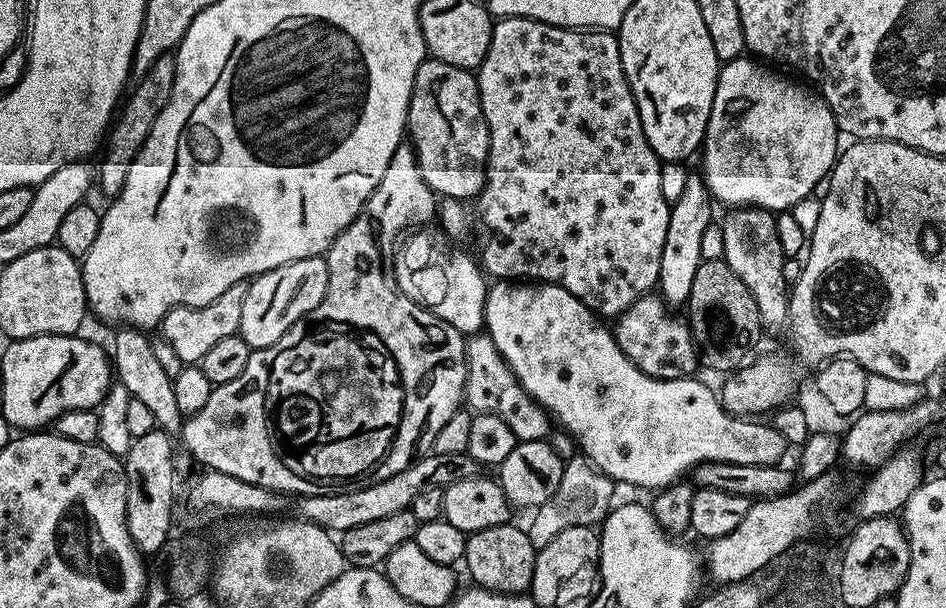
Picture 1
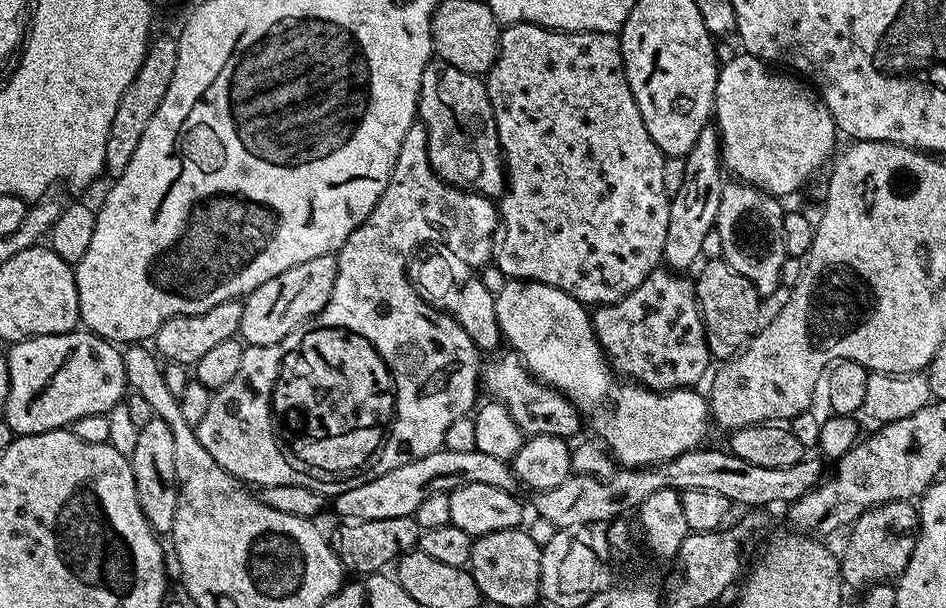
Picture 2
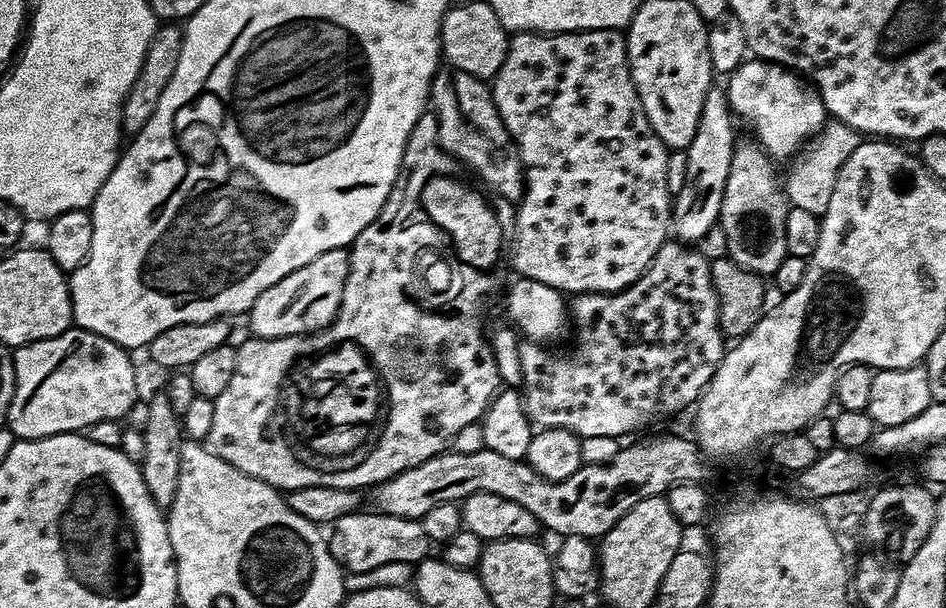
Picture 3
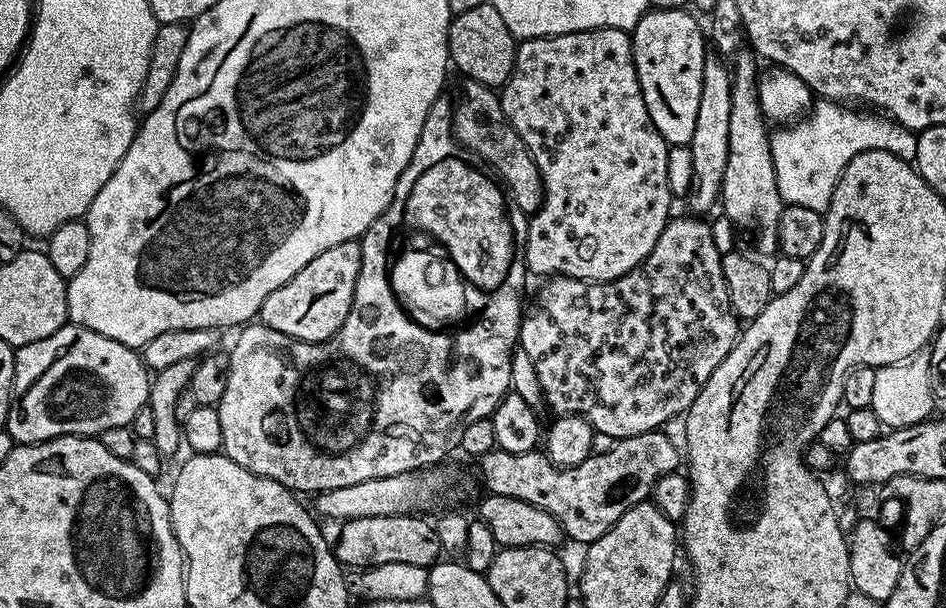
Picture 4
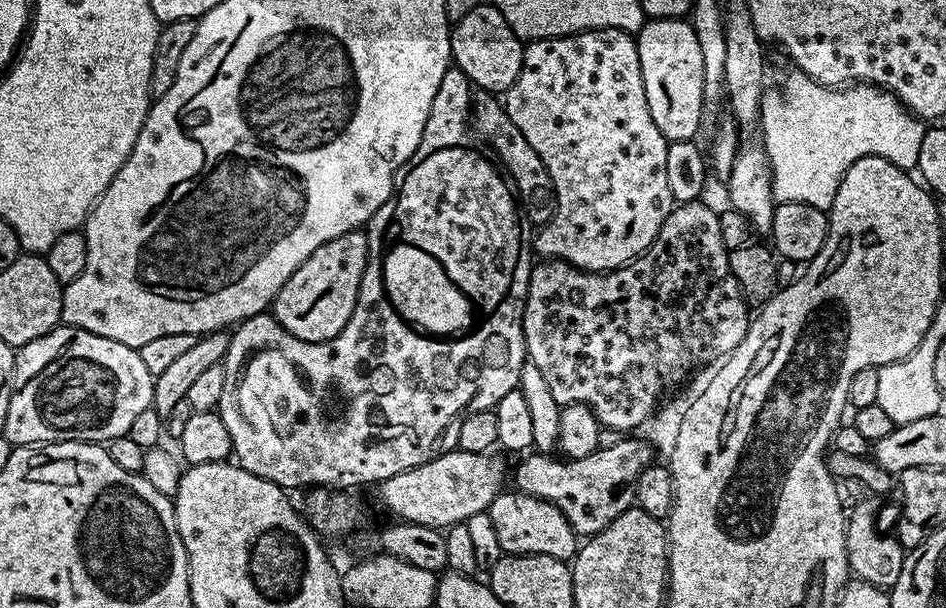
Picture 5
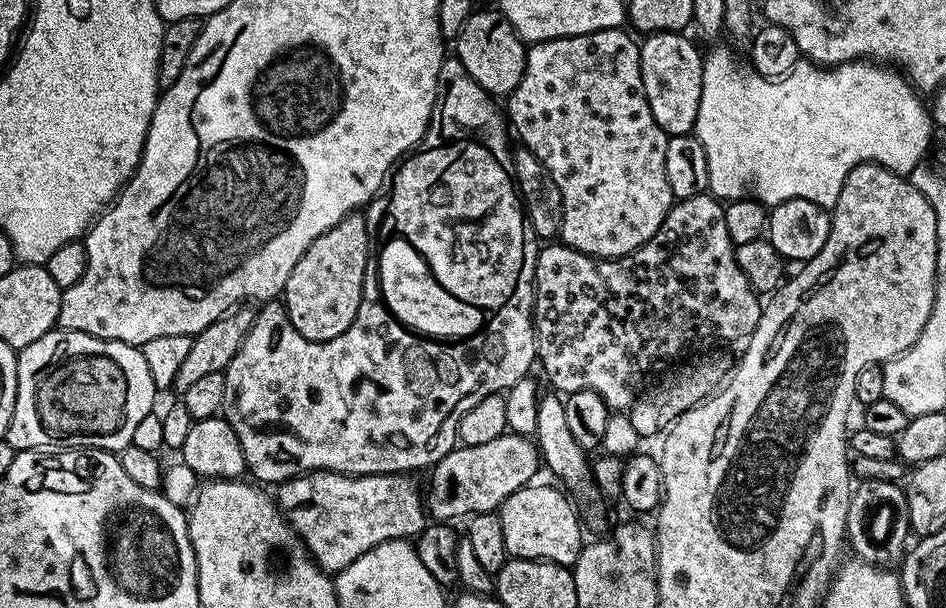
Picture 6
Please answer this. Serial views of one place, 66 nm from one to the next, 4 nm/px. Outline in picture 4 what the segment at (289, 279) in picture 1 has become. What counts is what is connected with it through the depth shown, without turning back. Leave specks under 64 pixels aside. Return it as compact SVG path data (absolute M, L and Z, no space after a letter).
M360 240L338 242L338 246L322 250L305 268L294 274L289 284L278 286L278 290L274 290L274 294L270 294L270 298L262 302L258 313L259 323L265 324L270 330L278 330L311 344L330 339L340 331L350 310L354 286L363 265L364 249Z

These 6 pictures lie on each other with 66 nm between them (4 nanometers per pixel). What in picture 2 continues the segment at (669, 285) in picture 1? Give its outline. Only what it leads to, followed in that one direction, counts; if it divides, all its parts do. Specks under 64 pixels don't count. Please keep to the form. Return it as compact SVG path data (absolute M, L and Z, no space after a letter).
M709 126L702 130L702 134L698 134L698 142L694 142L694 146L684 157L682 187L671 193L668 201L670 222L666 226L663 263L669 269L688 270L684 268L701 259L702 242L706 234L710 234L710 230L716 226L718 202L726 183L726 176L723 175L725 176L720 158L720 133L715 127Z

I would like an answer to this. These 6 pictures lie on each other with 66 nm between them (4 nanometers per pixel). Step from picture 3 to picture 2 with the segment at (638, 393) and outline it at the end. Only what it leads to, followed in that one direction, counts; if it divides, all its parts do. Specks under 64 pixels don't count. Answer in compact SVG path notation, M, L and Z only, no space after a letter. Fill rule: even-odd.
M664 266L657 267L656 271L650 273L638 287L630 290L630 294L626 294L622 299L613 304L599 305L591 313L592 329L596 331L596 338L600 344L600 348L603 349L604 355L608 357L613 371L621 377L640 384L641 387L651 388L653 392L672 392L675 388L692 388L696 386L696 383L704 375L706 375L705 377L709 375L708 363L710 363L710 357L708 354L708 340L704 336L704 320L700 317L700 303L696 300L696 285L691 279L687 280L684 276L687 275L677 274L675 271L669 270ZM508 354L505 360L492 360L489 364L487 361L482 368L482 384L492 392L504 392L508 388L506 400L512 409L514 422L518 422L528 436L554 436L570 440L580 430L582 414L579 408L564 393L535 379L515 354Z

